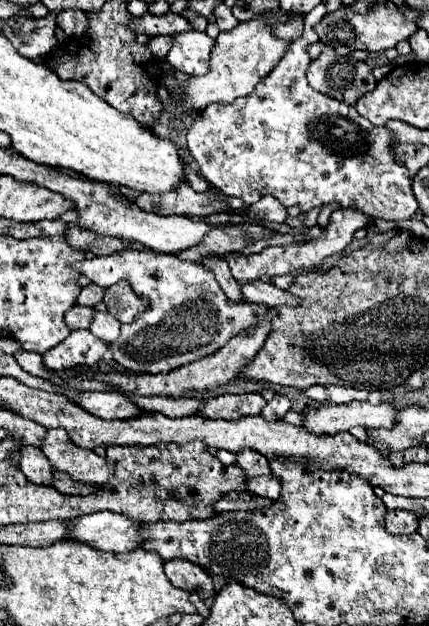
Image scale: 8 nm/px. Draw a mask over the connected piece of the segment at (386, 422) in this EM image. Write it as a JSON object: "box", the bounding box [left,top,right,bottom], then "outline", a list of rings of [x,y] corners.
{"box":[302,403,396,435],"outline":[[[324,403],[318,409],[302,411],[302,427],[316,435],[336,435],[340,431],[348,431],[356,425],[364,429],[390,429],[396,417],[396,407],[380,403],[370,405],[364,403],[348,403],[348,405],[332,405]]]}

